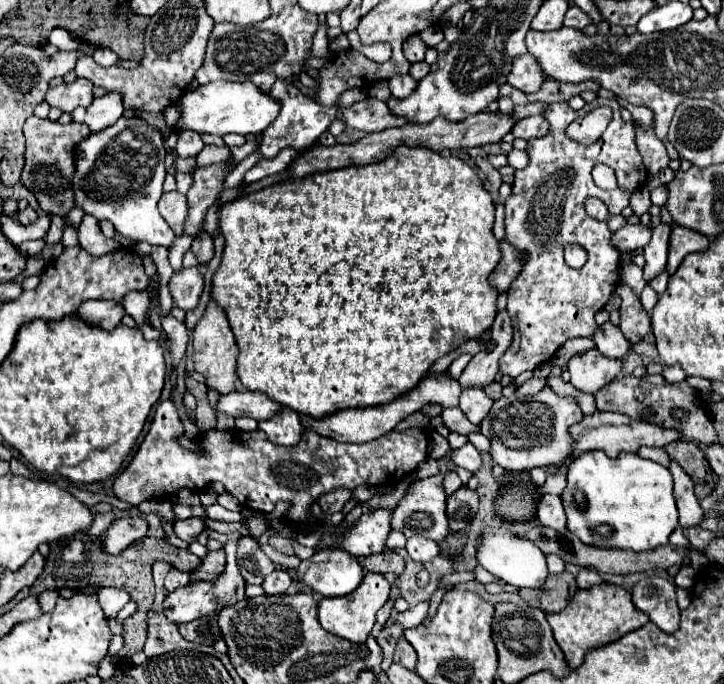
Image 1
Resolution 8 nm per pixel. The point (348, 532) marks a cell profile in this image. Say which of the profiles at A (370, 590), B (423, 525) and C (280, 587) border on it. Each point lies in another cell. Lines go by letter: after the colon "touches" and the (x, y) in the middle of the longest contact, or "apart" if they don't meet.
A: apart
B: touches (390, 520)
C: apart

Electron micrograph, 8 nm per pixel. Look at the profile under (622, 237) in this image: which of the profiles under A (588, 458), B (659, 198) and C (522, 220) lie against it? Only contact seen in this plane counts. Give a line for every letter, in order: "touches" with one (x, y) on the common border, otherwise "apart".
A: apart
B: apart
C: touches (613, 245)

